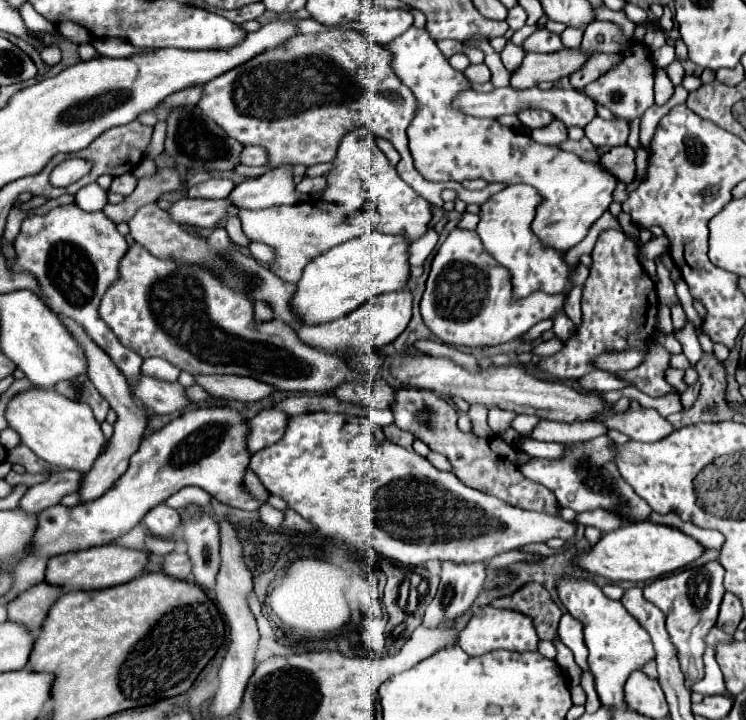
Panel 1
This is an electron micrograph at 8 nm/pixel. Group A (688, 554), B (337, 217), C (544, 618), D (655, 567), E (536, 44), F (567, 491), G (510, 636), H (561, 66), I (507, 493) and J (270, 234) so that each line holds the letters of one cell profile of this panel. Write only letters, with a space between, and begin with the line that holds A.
A D
B J
C
E
F
G
H
I

